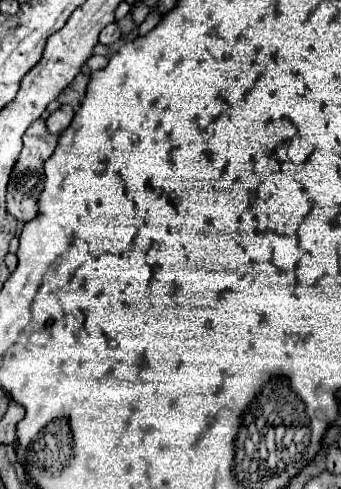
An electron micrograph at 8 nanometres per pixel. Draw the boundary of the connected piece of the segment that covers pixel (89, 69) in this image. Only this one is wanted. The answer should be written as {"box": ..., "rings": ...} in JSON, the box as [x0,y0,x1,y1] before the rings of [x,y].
{"box":[81,55,107,75],"rings":[[[92,55],[82,67],[81,72],[90,75],[92,72],[104,68],[107,64],[107,58],[100,55]]]}

